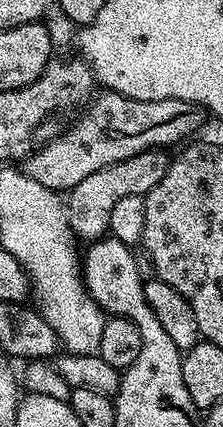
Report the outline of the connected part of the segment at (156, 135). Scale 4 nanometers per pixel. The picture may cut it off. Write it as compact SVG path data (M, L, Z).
M98 91L88 101L87 107L78 115L82 116L66 132L59 133L54 140L47 141L42 148L40 145L40 147L25 157L23 171L30 180L39 182L39 186L47 186L55 193L68 193L71 188L79 185L83 178L87 178L89 174L93 174L109 164L123 162L141 151L151 151L153 149L169 150L172 144L178 143L177 145L180 145L182 142L188 141L190 139L188 136L192 132L199 131L201 123L207 119L205 109L201 108L197 103L183 102L176 98L168 100L156 98L133 100L123 92L101 91Z

